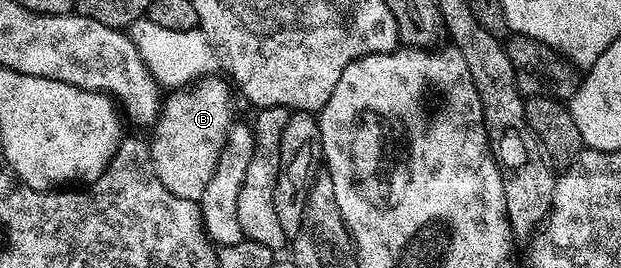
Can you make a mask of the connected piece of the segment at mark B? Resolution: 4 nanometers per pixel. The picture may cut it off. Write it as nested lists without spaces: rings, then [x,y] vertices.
[[[209,76],[193,87],[174,91],[164,99],[150,141],[150,162],[161,183],[178,198],[198,203],[214,175],[218,156],[233,122],[229,104],[230,85]]]

